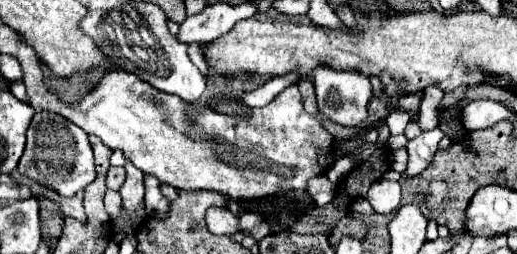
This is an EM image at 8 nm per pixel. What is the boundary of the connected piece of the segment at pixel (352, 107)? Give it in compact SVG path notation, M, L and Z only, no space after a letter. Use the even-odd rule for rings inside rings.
M317 65L313 71L313 83L315 83L315 93L317 93L317 103L319 109L333 121L341 125L355 127L365 121L367 117L367 103L371 99L371 81L367 75L359 71L337 71L329 65Z

